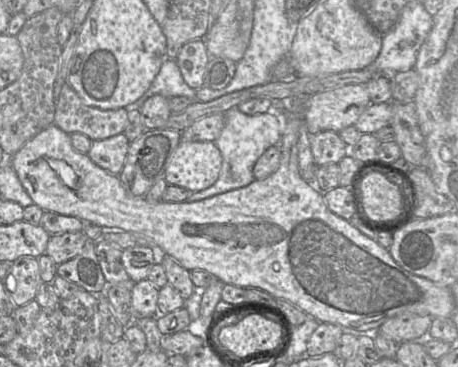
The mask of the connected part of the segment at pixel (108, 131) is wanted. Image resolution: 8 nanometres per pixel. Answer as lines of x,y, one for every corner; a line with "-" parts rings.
66,82
56,104
54,124
67,134
82,133
101,140
123,133
128,125
128,109
103,110
88,105

